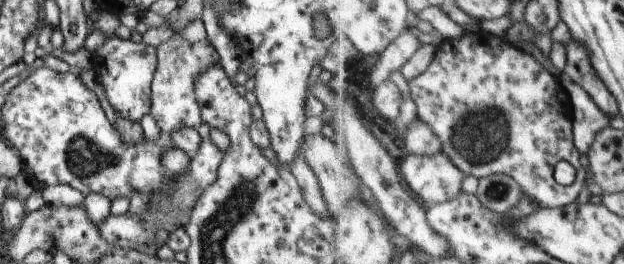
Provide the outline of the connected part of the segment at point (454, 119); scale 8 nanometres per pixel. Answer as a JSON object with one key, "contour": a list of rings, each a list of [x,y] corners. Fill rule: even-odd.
{"contour":[[[484,29],[478,32],[465,30],[462,37],[448,39],[441,47],[438,47],[430,67],[428,67],[427,71],[421,76],[412,81],[410,85],[412,97],[419,108],[421,121],[424,121],[427,125],[432,127],[432,130],[442,141],[443,153],[449,156],[452,163],[466,176],[474,175],[482,179],[496,174],[504,174],[514,177],[523,188],[524,195],[528,195],[534,200],[537,200],[542,204],[542,208],[564,208],[574,204],[580,199],[584,189],[588,187],[589,171],[582,165],[582,161],[580,161],[580,155],[582,155],[582,153],[579,151],[578,145],[574,143],[574,121],[572,121],[572,117],[564,117],[564,115],[568,115],[568,113],[564,113],[564,111],[566,111],[566,103],[564,103],[564,99],[562,99],[562,91],[564,91],[564,89],[562,89],[562,85],[560,85],[560,78],[552,75],[552,73],[544,67],[544,63],[540,63],[534,55],[527,54],[524,49],[518,49],[518,47],[510,43],[508,39],[497,37]],[[560,161],[569,162],[577,170],[577,179],[571,186],[564,187],[564,185],[558,185],[558,181],[556,181],[556,177],[554,177],[554,171],[556,171],[556,167],[558,167]]]}

